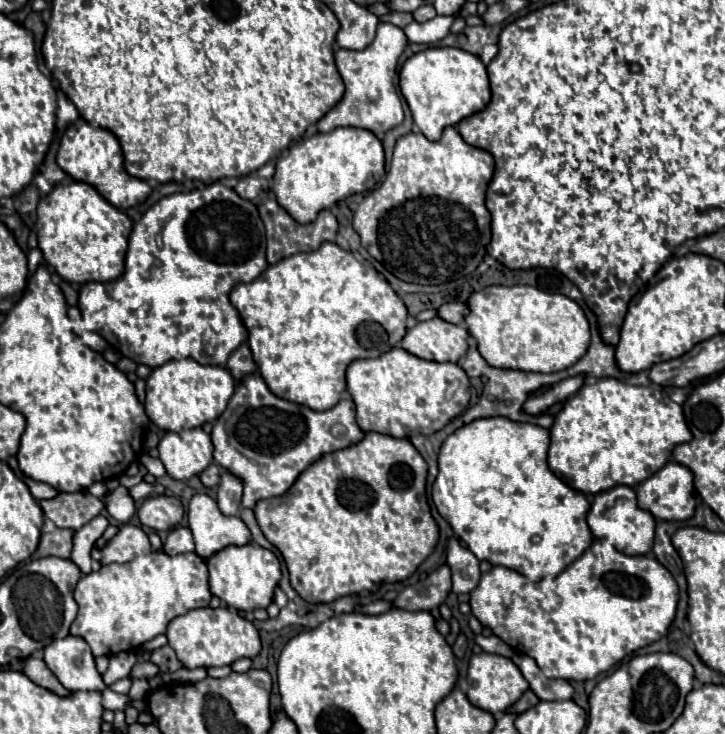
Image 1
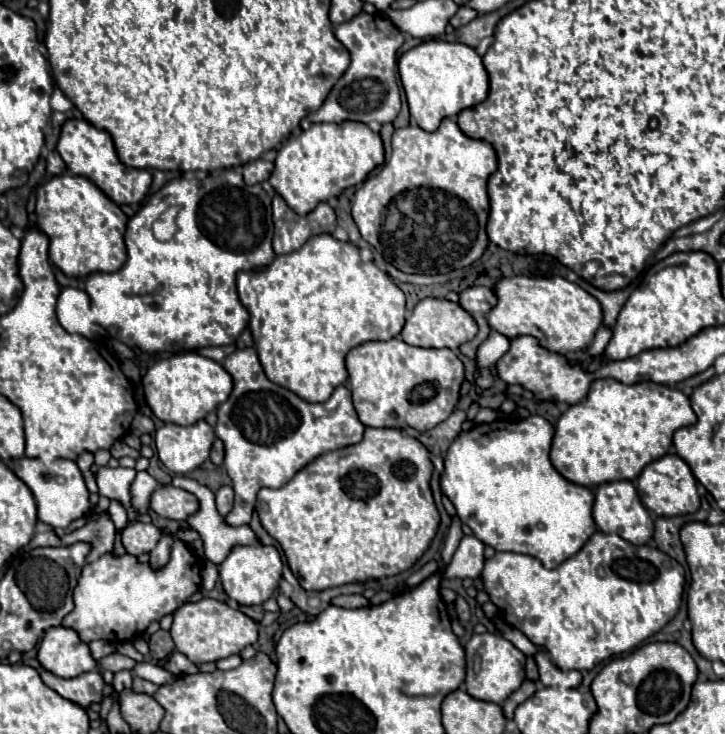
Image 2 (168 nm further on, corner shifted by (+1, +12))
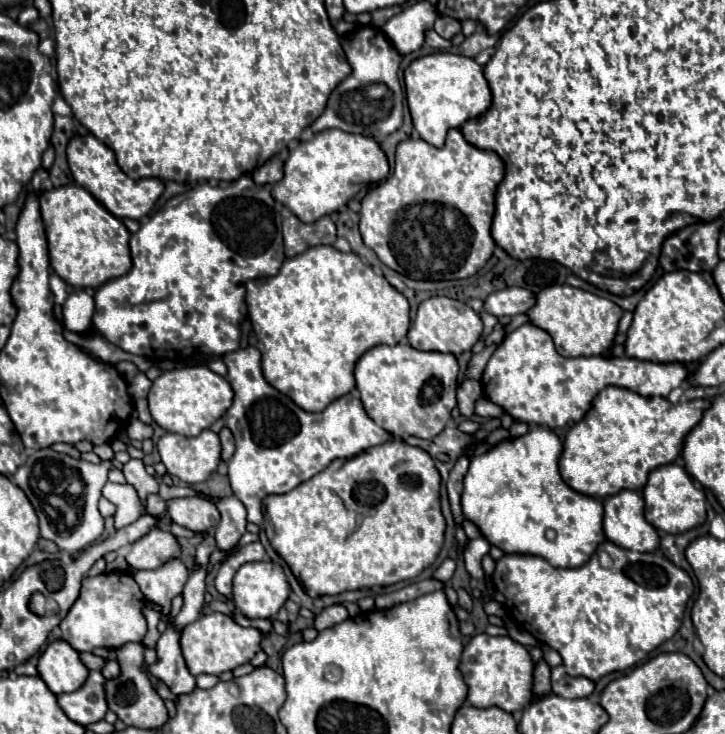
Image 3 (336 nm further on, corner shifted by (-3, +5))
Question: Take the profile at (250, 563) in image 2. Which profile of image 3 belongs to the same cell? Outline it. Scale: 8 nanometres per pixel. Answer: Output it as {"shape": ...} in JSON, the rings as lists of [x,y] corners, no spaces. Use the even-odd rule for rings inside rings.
{"shape":[[[256,561],[256,563],[244,563],[236,577],[234,577],[234,605],[240,613],[244,613],[248,619],[256,617],[268,617],[274,619],[280,607],[286,603],[290,585],[286,583],[286,575],[280,565],[272,561]]]}

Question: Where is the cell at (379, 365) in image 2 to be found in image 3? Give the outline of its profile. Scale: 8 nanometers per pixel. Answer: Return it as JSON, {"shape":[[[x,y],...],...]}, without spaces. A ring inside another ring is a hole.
{"shape":[[[398,343],[394,347],[376,345],[366,351],[356,363],[356,387],[364,403],[366,413],[394,437],[414,435],[420,439],[436,437],[446,423],[450,421],[450,411],[456,407],[456,381],[458,381],[458,363],[452,353],[438,351],[418,351],[410,343]]]}

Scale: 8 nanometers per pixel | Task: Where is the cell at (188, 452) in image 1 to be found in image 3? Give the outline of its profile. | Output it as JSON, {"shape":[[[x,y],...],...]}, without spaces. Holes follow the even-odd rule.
{"shape":[[[210,429],[198,437],[166,433],[158,441],[158,451],[168,475],[192,485],[206,481],[220,463],[220,439]]]}

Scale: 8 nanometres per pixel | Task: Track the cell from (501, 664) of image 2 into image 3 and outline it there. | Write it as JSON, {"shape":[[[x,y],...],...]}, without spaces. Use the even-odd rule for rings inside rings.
{"shape":[[[486,633],[474,635],[462,651],[458,669],[468,685],[468,701],[474,707],[500,707],[514,713],[532,701],[534,661],[526,647],[510,637],[492,637]]]}

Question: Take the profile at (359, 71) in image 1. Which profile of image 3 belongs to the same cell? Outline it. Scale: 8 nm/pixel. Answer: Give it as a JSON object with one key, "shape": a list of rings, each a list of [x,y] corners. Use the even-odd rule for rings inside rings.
{"shape":[[[362,25],[342,37],[342,49],[352,67],[352,73],[330,93],[324,113],[312,123],[312,131],[320,133],[324,129],[340,129],[368,137],[384,137],[394,133],[402,125],[404,109],[404,93],[398,81],[398,65],[402,57],[390,45],[382,29],[372,25]],[[378,85],[386,85],[388,91],[382,93],[382,97],[372,97],[370,89],[378,89]]]}

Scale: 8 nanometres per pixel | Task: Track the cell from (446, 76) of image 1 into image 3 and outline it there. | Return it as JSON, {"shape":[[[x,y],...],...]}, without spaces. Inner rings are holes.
{"shape":[[[432,53],[420,57],[412,61],[404,71],[404,85],[414,129],[426,143],[434,147],[444,147],[448,129],[460,127],[468,119],[480,117],[492,101],[482,67],[474,59],[468,59],[464,55]]]}

